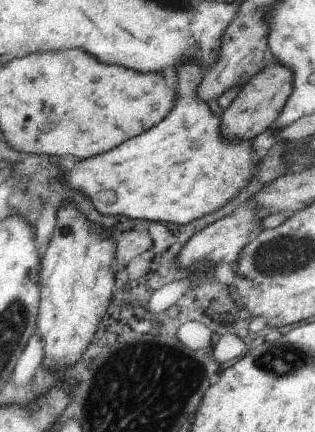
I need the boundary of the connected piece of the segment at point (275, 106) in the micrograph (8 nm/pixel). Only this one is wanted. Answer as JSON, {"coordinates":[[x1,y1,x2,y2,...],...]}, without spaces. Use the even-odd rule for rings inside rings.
{"coordinates":[[270,63,264,71,252,77,248,85,244,85,242,91,236,95,232,105,228,105,228,109,222,113,222,133,226,133,226,139,248,141,260,135,262,131,266,131,272,125,272,121,278,117,278,113,282,111,286,99,292,95,290,81,292,81,292,73,278,63]]}

